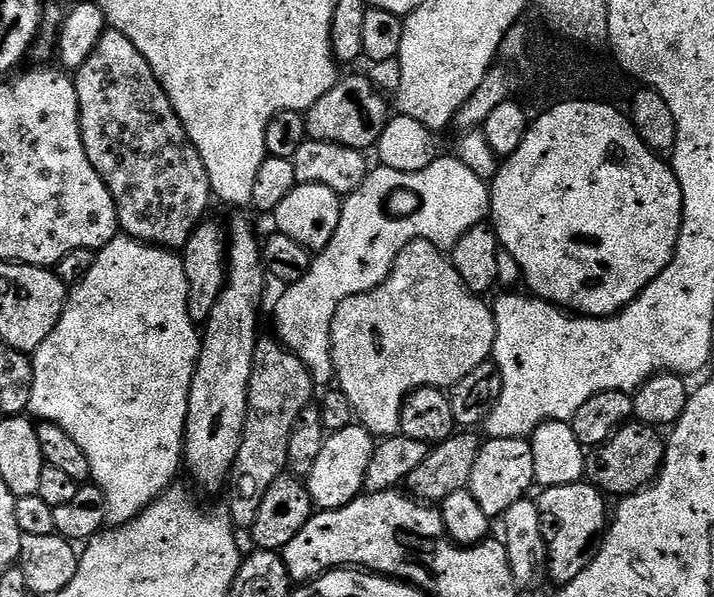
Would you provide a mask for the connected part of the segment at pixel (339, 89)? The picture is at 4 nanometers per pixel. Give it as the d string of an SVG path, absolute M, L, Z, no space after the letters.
M348 76L337 79L336 85L306 113L308 134L313 140L341 144L351 148L368 150L368 147L379 145L380 136L388 125L390 111L384 96L364 76Z

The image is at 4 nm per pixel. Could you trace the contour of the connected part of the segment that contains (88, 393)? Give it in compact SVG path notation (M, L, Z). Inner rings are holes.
M117 234L105 248L96 252L96 261L94 266L90 266L90 274L86 274L86 278L82 278L82 282L71 289L58 326L48 335L46 342L42 342L42 346L36 348L32 356L34 394L30 398L31 415L40 416L36 418L41 421L50 420L62 426L62 430L66 430L66 434L70 434L70 438L78 442L82 454L86 454L86 462L90 462L92 480L96 487L101 488L106 494L109 525L119 526L131 522L135 516L142 514L142 510L150 507L166 489L173 487L175 480L172 479L182 472L186 414L190 406L190 390L200 357L201 339L198 325L193 322L188 313L188 283L183 259L175 251L154 244L143 244L141 240L136 240L132 236Z

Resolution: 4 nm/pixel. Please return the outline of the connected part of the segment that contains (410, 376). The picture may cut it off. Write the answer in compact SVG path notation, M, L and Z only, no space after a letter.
M412 240L398 254L390 274L377 288L346 298L334 314L332 357L339 391L350 398L356 420L373 437L395 436L400 430L404 399L419 388L451 390L470 370L489 363L496 320L492 309L462 282L451 259L429 240Z

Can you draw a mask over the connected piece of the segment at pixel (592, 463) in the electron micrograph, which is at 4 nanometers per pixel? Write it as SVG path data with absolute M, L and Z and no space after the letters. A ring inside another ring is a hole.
M629 422L621 426L607 442L585 455L584 474L587 483L600 489L608 498L633 496L641 488L649 487L660 472L660 467L664 465L666 440L656 432L659 431L653 425L639 422Z

